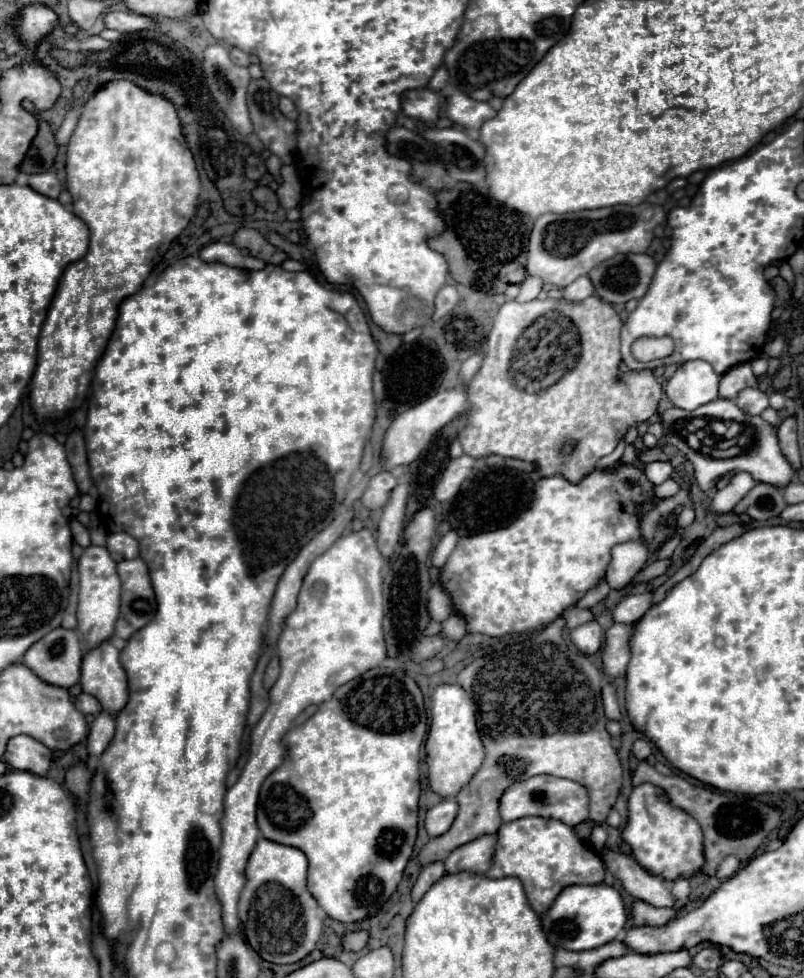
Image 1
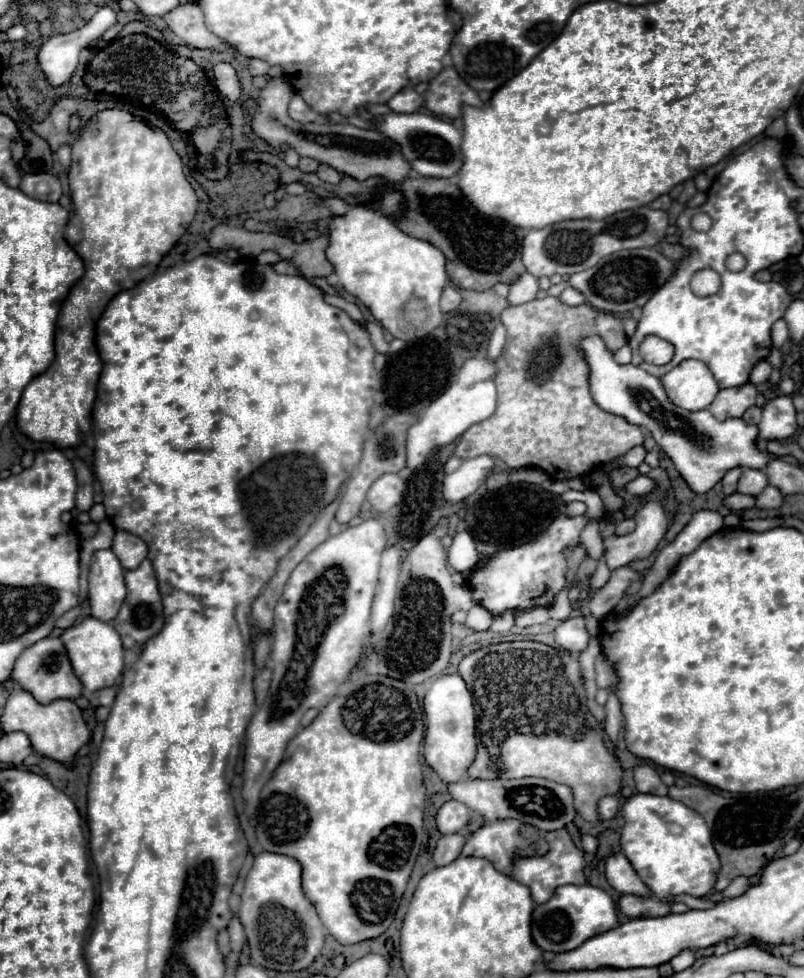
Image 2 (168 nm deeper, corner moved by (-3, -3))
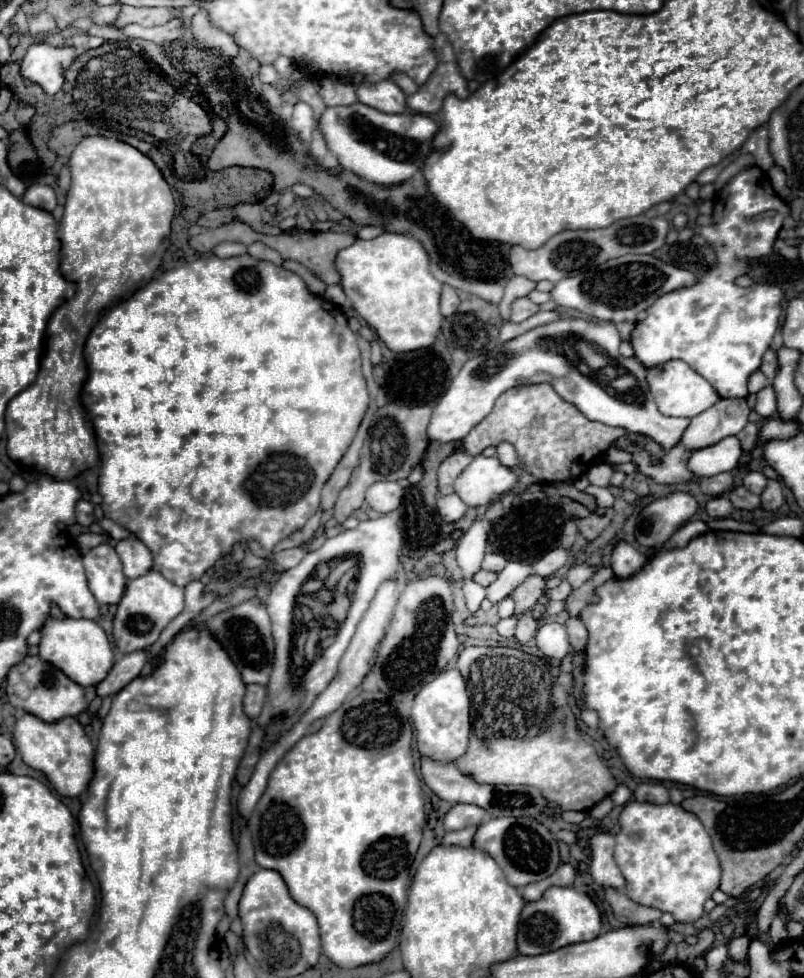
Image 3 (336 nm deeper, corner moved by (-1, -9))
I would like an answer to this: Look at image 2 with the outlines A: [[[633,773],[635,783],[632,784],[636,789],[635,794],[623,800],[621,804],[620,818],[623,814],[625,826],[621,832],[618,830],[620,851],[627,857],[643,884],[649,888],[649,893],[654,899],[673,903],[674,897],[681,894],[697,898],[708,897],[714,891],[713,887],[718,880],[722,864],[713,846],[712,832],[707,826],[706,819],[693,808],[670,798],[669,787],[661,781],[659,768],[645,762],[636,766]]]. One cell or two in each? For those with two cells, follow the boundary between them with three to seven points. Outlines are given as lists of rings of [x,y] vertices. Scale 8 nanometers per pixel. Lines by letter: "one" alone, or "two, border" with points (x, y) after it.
A: two, border (635, 792), (651, 793), (667, 795)

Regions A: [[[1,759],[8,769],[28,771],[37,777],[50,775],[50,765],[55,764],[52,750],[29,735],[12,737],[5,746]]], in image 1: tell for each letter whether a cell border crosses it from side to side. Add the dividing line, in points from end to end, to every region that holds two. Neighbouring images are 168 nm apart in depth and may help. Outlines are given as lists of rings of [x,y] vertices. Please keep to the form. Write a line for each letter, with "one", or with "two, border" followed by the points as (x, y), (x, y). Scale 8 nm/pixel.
A: one

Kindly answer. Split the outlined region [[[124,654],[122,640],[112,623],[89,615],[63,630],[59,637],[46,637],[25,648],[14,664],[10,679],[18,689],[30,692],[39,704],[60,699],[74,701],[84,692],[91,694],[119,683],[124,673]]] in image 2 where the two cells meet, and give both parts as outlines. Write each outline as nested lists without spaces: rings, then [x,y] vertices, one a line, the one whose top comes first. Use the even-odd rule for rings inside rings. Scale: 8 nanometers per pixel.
[[[89,615],[89,617],[79,619],[70,628],[63,630],[58,638],[66,645],[71,667],[74,668],[74,674],[78,676],[85,692],[91,694],[94,690],[113,686],[122,679],[125,650],[112,623],[103,622],[103,620],[95,619],[94,616]]]
[[[46,637],[25,648],[16,660],[10,679],[18,689],[26,690],[33,695],[39,704],[50,704],[55,700],[75,700],[85,692],[84,686],[71,667],[66,645],[61,639]]]

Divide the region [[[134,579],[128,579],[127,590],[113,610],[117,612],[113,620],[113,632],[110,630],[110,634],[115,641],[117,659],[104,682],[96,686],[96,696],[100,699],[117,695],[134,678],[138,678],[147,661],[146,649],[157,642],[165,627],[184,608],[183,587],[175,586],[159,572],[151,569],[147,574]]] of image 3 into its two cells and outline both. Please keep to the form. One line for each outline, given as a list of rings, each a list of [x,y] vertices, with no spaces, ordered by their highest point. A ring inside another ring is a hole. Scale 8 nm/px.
[[[151,569],[147,574],[134,579],[128,579],[127,590],[113,610],[117,612],[113,620],[113,632],[110,630],[110,634],[115,641],[117,656],[146,651],[157,642],[165,627],[184,608],[183,587],[175,586],[159,572]]]
[[[146,651],[117,656],[115,665],[113,665],[113,669],[111,669],[107,678],[96,686],[96,696],[103,699],[115,696],[121,690],[124,690],[125,686],[128,686],[134,678],[138,678],[146,664],[147,657]]]

